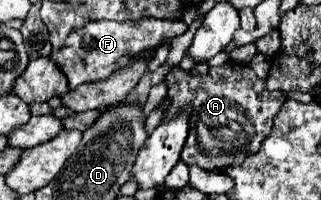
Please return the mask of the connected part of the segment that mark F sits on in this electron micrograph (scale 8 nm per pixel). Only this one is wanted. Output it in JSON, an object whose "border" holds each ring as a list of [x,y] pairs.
{"border":[[[141,18],[137,22],[89,22],[83,28],[73,30],[61,50],[53,50],[49,58],[61,68],[65,74],[69,88],[77,88],[85,82],[105,80],[109,74],[113,74],[117,68],[125,66],[131,56],[135,56],[141,50],[161,46],[163,42],[183,34],[187,30],[183,20],[159,20],[159,18]]]}

